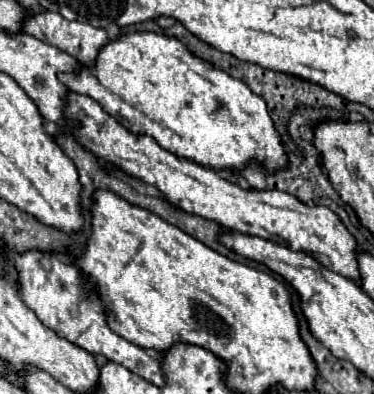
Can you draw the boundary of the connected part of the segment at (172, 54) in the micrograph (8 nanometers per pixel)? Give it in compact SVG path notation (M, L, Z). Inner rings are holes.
M151 31L119 33L105 47L101 47L93 65L79 63L75 71L59 73L57 77L69 91L99 101L105 113L115 117L129 133L149 135L161 147L181 159L195 161L215 171L241 171L249 163L257 163L269 175L275 175L289 165L289 153L281 141L279 131L275 129L265 101L255 95L241 79L231 77L229 73L191 53L191 49L181 39ZM217 101L223 101L225 107L215 109Z

